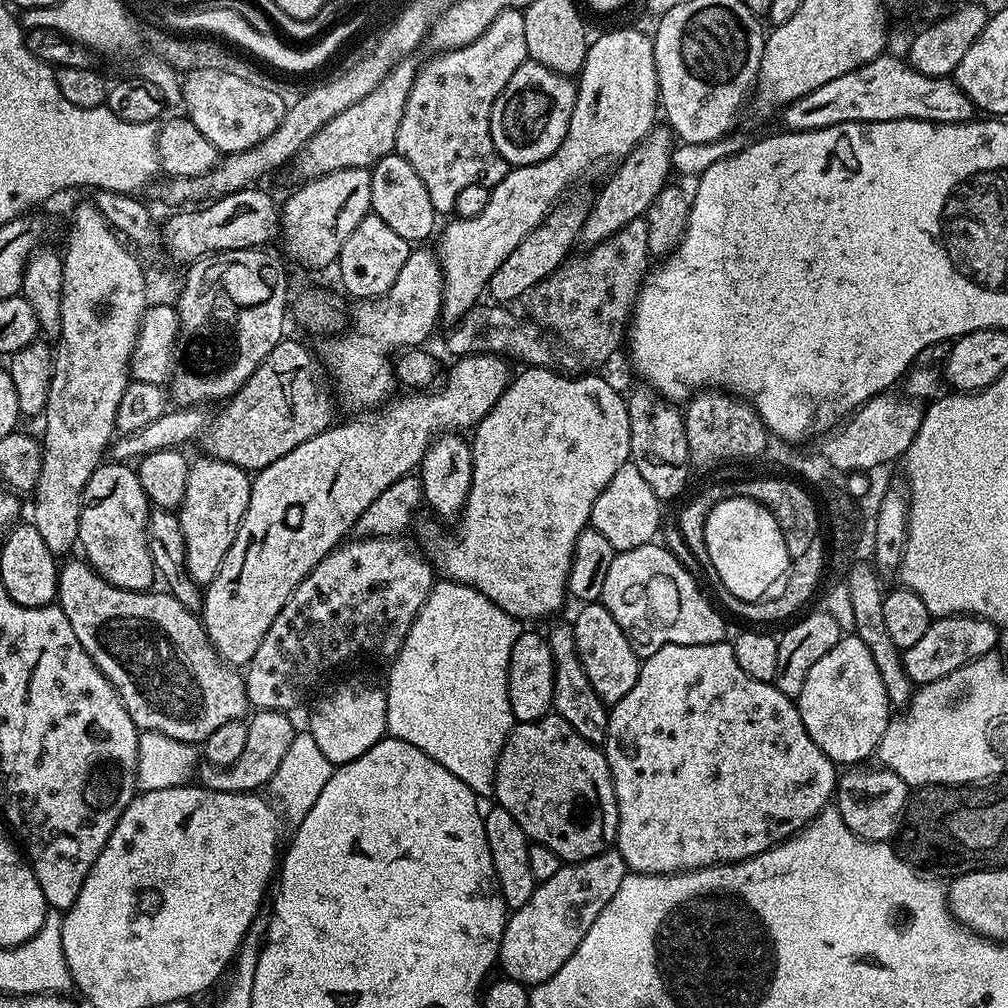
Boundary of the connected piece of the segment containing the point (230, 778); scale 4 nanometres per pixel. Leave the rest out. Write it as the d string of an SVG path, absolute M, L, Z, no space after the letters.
M256 710L251 713L247 721L248 733L246 734L246 747L242 754L234 758L232 764L217 766L207 762L201 763L198 768L199 783L210 790L219 792L251 792L255 793L260 787L268 786L274 778L275 771L282 763L286 750L294 741L298 733L297 726L292 725L293 717L287 712L274 710Z

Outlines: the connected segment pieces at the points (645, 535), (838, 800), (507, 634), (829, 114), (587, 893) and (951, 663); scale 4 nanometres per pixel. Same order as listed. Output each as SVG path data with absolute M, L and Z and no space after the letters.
M629 462L618 470L618 474L614 474L614 478L610 478L610 482L606 482L606 490L598 494L590 524L598 530L598 534L602 534L602 538L606 538L606 542L610 542L610 546L616 552L634 550L657 539L656 531L660 528L660 508L662 508L662 502L656 497L654 490L650 490L649 484L642 479L642 474L638 474L638 466Z
M852 766L848 772L836 781L834 806L842 814L842 822L846 822L854 835L863 840L888 842L897 835L898 821L910 799L910 786L898 778L888 768L864 768L868 766Z
M440 578L433 583L422 610L416 615L410 630L406 634L406 642L400 648L400 655L391 661L392 669L388 672L388 684L386 683L388 693L387 735L394 740L410 742L410 746L418 746L418 750L430 754L430 758L434 758L434 762L446 766L446 770L450 770L450 774L462 778L462 782L466 782L466 786L470 786L470 790L480 798L491 797L495 793L496 763L514 723L510 710L510 694L508 693L508 663L510 662L510 650L514 650L514 642L520 636L521 631L521 621L515 620L510 614L506 614L506 610L502 610L494 602L490 602L490 598L486 598L478 590L460 584L457 580Z
M885 54L858 66L858 70L850 70L838 78L826 82L826 86L818 86L818 90L810 90L810 94L802 94L794 102L784 105L783 127L789 132L805 132L818 130L826 126L834 126L842 122L890 122L891 120L929 120L935 124L963 124L973 119L974 105L972 99L957 86L955 79L927 76L914 70L903 59Z
M609 850L589 860L565 863L558 874L537 883L530 900L505 921L498 957L505 977L525 986L535 986L562 970L566 958L570 958L582 938L586 938L586 930L594 926L594 918L598 918L606 902L618 894L618 886L622 886L622 878L629 871L620 853Z
M941 616L933 619L931 626L922 634L914 646L903 649L906 674L910 674L913 685L919 686L938 682L938 678L946 678L954 670L974 662L978 658L995 653L996 643L1000 640L1001 629L997 625L984 620L981 616Z

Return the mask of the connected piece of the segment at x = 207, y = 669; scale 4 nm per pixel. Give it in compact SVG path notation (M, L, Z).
M83 558L68 560L65 564L63 561L58 568L58 579L56 581L58 606L64 611L66 618L70 618L70 626L74 630L76 637L78 637L78 642L82 642L82 650L86 650L86 654L90 654L90 658L96 663L98 670L102 670L102 674L112 683L114 690L122 698L122 702L126 706L126 710L136 724L137 729L145 732L161 732L170 738L178 738L187 744L199 745L206 738L210 738L210 734L214 734L214 730L218 730L218 726L226 726L226 722L244 720L249 715L250 705L244 678L235 667L229 666L221 660L220 655L214 650L214 646L206 634L199 615L193 609L182 606L182 602L178 602L178 598L174 598L171 592L167 590L156 591L131 592L125 588L116 588L110 582L103 580L88 565L88 561Z

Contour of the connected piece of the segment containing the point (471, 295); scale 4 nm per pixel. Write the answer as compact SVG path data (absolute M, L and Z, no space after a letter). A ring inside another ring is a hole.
M616 28L613 32L604 32L597 40L593 39L588 45L588 53L584 59L584 65L580 68L578 73L578 87L576 89L576 101L574 102L574 114L570 114L570 126L566 130L566 138L562 138L562 146L558 146L558 150L554 150L554 154L550 154L550 158L542 158L542 162L534 162L533 164L522 164L513 167L507 174L506 178L502 178L502 182L491 185L490 188L490 202L486 202L486 210L482 210L482 214L478 214L478 218L466 218L461 220L459 218L453 219L453 224L448 224L439 233L440 241L434 245L436 259L440 262L440 272L444 275L444 289L442 290L442 302L440 303L441 317L448 322L457 322L464 318L468 311L476 304L481 303L482 297L485 295L486 289L494 270L498 270L498 266L502 266L502 262L506 262L506 258L510 258L510 254L518 246L518 242L522 242L522 238L526 238L526 234L538 227L541 222L548 216L561 199L559 197L567 190L571 184L576 184L584 175L587 174L591 168L599 166L603 160L612 160L611 162L619 162L624 157L629 156L630 153L640 145L644 139L647 138L649 132L652 131L654 125L658 120L658 105L660 103L660 87L658 86L658 74L656 73L656 63L654 62L654 50L652 49L653 37L648 36L644 32L639 32L636 28Z

